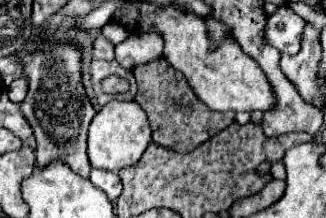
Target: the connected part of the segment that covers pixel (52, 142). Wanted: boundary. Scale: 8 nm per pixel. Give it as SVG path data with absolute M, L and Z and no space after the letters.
M44 23L40 27L40 31L36 33L36 37L32 39L36 49L32 53L28 53L26 49L18 49L18 61L22 63L22 71L24 77L28 79L28 95L26 99L20 103L22 115L26 117L26 121L30 123L30 127L34 129L34 137L36 137L36 161L40 167L46 167L52 159L60 159L66 165L72 167L72 171L76 171L82 177L90 175L90 161L86 155L86 133L88 133L88 125L92 121L92 117L96 115L84 85L82 85L82 51L78 45L74 43L54 43L50 37L44 35L44 27L48 23Z

